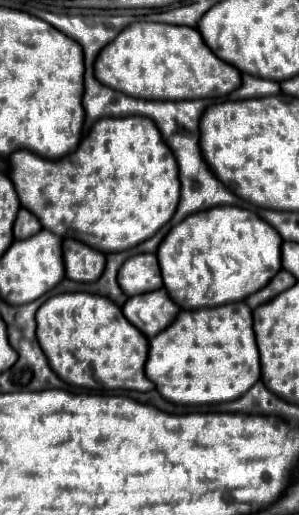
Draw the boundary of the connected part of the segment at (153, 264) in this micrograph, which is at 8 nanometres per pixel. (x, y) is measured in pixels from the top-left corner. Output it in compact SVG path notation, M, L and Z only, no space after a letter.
M138 254L124 262L118 272L118 284L126 296L152 292L162 286L160 266L154 254Z

